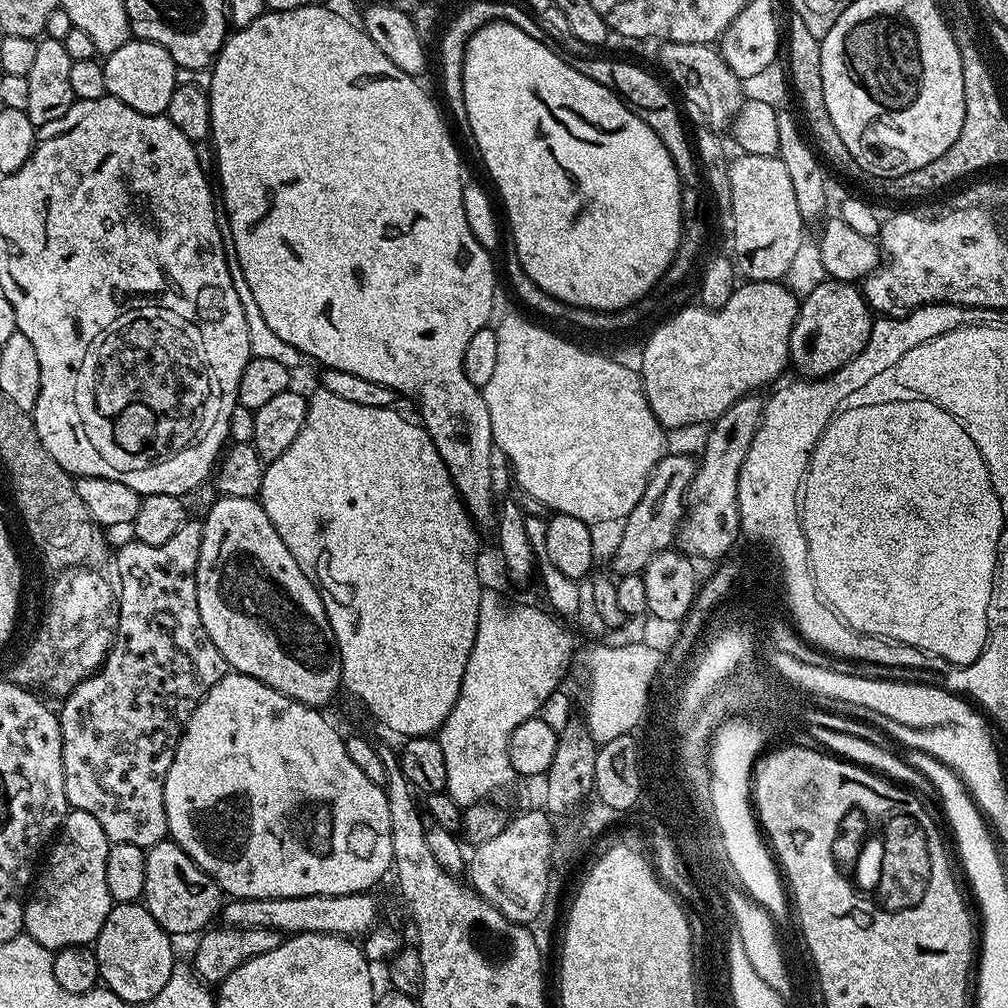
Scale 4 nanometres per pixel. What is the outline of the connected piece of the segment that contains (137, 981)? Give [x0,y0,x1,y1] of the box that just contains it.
[94,903,174,1006]

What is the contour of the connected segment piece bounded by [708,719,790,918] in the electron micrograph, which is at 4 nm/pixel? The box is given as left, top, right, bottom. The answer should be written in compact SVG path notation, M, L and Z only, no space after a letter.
M725 719L716 729L708 753L708 768L711 772L710 798L713 800L714 818L720 827L726 854L729 855L733 870L736 871L739 887L772 918L778 918L787 912L789 915L790 912L790 904L786 899L786 884L778 871L777 861L762 835L758 816L754 811L754 800L750 795L756 766L752 758L760 741L756 728L752 728L751 724L746 724L741 719Z

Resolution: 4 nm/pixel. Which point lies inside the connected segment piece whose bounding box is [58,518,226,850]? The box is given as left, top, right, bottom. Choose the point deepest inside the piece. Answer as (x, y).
(120, 728)

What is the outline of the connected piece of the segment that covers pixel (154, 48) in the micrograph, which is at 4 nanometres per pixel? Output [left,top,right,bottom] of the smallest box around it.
[102,38,178,116]

